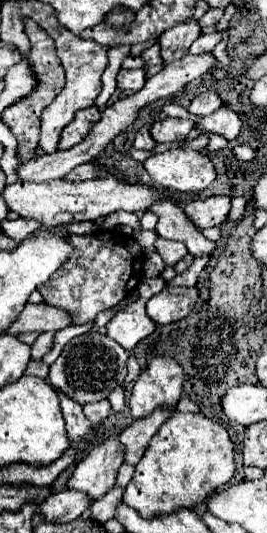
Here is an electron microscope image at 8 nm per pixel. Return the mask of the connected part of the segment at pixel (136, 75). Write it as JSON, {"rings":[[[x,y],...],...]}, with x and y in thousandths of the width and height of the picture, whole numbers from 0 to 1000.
{"rings":[[[536,128],[453,131],[446,143],[438,143],[438,154],[446,154],[446,165],[513,173],[513,169],[528,169],[543,161],[543,135],[536,135]]]}

